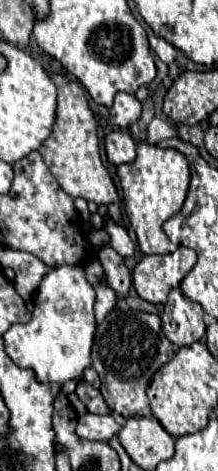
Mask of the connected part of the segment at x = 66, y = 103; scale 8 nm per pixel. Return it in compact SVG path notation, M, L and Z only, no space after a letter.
M50 74L52 82L58 88L58 108L56 108L56 122L52 126L50 138L42 142L40 154L50 168L52 176L58 180L62 190L70 194L72 198L84 198L88 202L96 202L98 206L118 202L116 186L106 170L106 166L100 160L100 146L98 146L98 134L96 134L96 120L88 106L86 94L78 82L68 80L62 74Z

